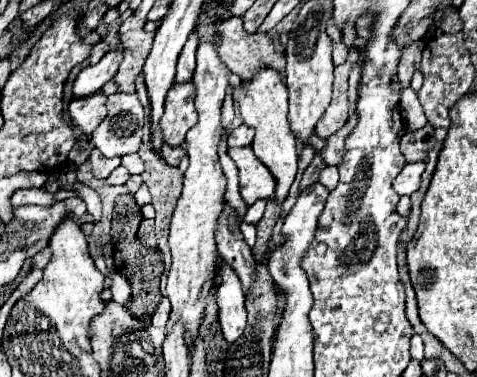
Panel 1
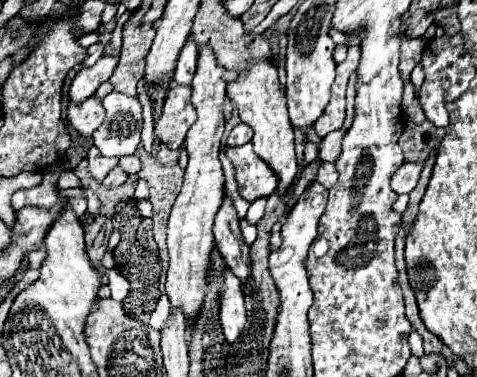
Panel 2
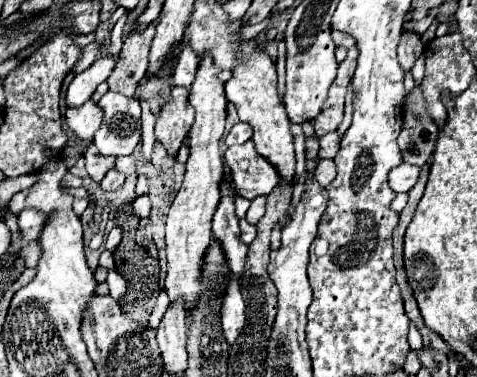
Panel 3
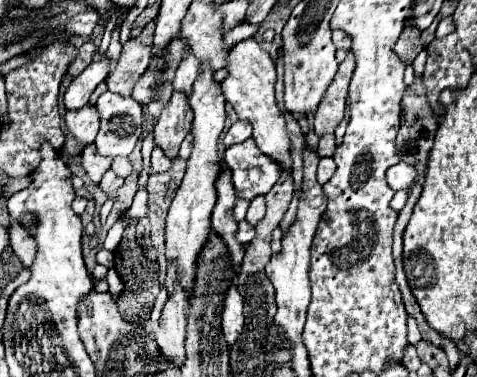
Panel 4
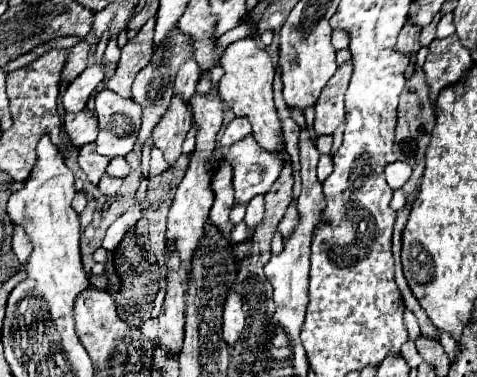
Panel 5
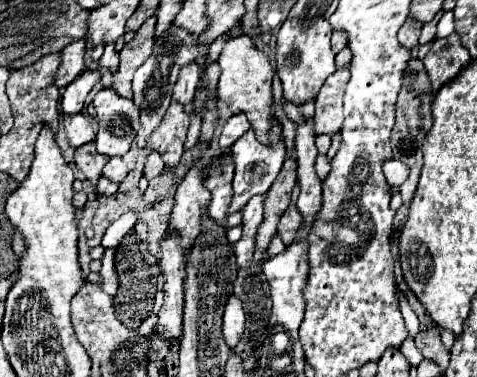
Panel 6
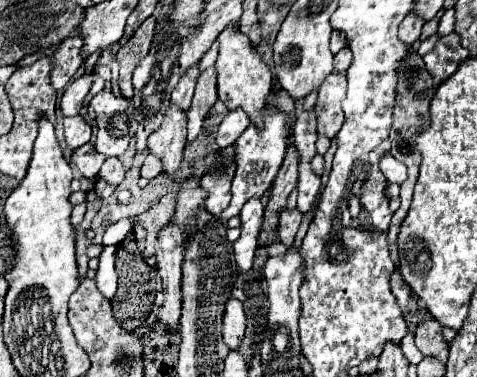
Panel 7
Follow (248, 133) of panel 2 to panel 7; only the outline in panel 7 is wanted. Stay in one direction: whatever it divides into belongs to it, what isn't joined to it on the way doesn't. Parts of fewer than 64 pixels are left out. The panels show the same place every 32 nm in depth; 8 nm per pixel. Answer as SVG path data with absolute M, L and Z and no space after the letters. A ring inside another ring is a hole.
M242 108L230 110L222 118L222 122L220 122L218 130L216 130L216 144L220 148L226 148L226 146L234 144L240 138L240 134L248 128L248 124L250 124L250 118L248 118L246 112L242 112Z

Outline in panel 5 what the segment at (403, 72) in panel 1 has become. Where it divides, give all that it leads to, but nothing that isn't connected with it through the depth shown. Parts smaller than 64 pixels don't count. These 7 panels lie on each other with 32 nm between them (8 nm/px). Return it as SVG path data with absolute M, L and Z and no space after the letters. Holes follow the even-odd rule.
M406 22L404 28L402 28L400 34L398 34L398 44L396 44L396 48L398 48L400 52L408 52L408 54L418 52L418 50L420 50L418 36L420 36L420 26L418 26L418 24L412 24L412 22Z

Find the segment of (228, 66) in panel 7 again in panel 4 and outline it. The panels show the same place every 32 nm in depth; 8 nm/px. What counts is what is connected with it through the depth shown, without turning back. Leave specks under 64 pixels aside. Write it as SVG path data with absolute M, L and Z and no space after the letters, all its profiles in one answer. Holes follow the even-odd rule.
M248 38L242 42L236 42L230 50L228 50L228 58L226 58L226 70L228 76L220 82L222 94L226 98L226 102L230 102L238 114L240 120L248 120L254 128L252 138L256 140L256 146L272 156L274 160L278 160L282 164L282 168L292 168L292 158L290 158L290 140L286 134L286 122L276 106L274 100L274 82L276 82L276 68L272 58L268 56L268 52L264 52L256 40Z

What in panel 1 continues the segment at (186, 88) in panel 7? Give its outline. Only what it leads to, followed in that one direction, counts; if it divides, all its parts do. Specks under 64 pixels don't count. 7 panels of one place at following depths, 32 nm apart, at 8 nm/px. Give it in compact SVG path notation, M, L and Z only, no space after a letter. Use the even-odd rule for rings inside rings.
M190 34L180 58L178 58L178 68L176 68L176 82L192 82L194 76L194 66L196 66L196 48L198 48L198 38L196 34Z

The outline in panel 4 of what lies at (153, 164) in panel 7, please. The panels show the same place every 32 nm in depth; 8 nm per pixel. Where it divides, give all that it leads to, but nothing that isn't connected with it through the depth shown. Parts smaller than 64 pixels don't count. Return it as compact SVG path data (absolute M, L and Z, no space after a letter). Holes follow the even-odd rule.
M156 146L152 150L152 172L166 172L172 166L172 162L164 156L164 152Z

